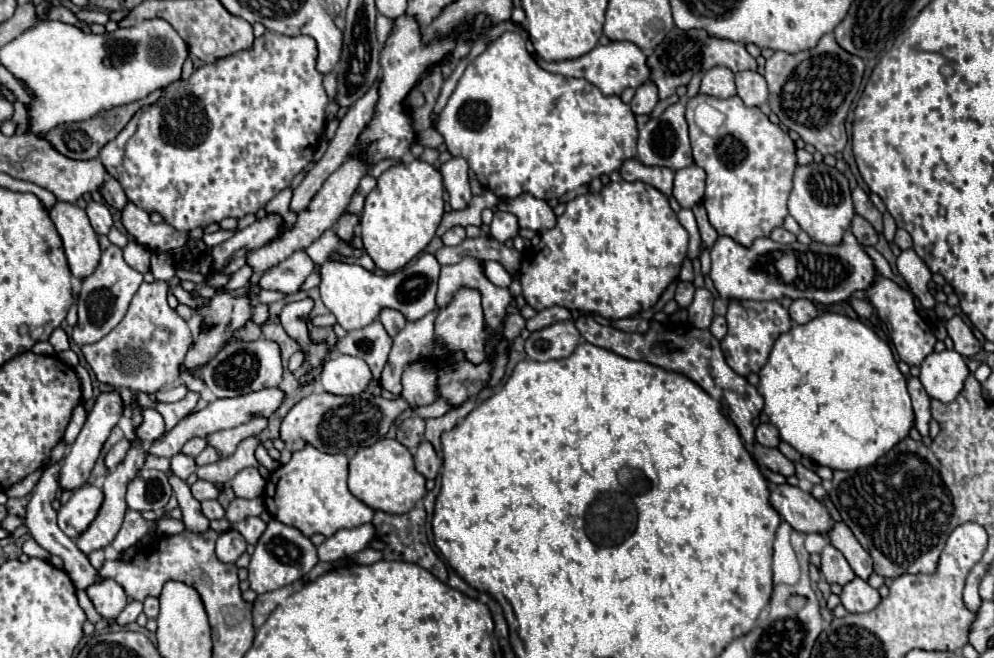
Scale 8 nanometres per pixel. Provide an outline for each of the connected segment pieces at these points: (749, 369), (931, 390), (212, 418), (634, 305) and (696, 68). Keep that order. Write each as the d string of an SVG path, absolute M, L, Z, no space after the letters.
M732 299L728 305L726 323L728 323L728 333L720 341L720 345L724 351L726 363L742 377L746 377L748 373L758 373L770 355L770 347L774 345L774 339L778 339L778 335L790 331L790 327L792 327L792 319L790 319L788 311L778 301Z
M956 351L930 353L920 365L920 381L932 399L950 403L962 391L968 367L962 355Z
M272 387L272 389L262 389L262 391L254 391L254 393L248 393L248 395L240 395L240 397L234 397L234 399L216 399L214 403L210 403L206 409L194 413L194 415L188 415L184 417L170 433L164 435L162 441L156 441L148 453L152 455L162 455L162 457L174 457L176 453L180 453L182 445L192 439L192 437L208 437L210 433L214 431L222 431L222 429L232 429L236 425L242 425L242 423L248 423L250 419L254 417L270 417L286 399L286 393L280 389L280 387Z
M640 181L610 183L598 193L584 193L568 201L566 211L558 217L558 225L542 233L538 251L534 257L526 255L520 269L522 295L534 311L560 305L570 311L598 313L610 321L624 319L656 305L664 289L678 279L686 251L688 233L678 223L666 195Z
M674 27L664 37L664 41L656 47L656 51L648 57L648 65L652 69L652 81L658 87L658 99L660 101L664 101L670 95L674 95L680 85L688 85L688 81L696 73L708 71L710 67L716 67L716 65L728 67L734 73L756 71L756 59L748 55L748 51L744 49L742 43L724 41L724 39L712 39L712 37L708 37L706 31L698 31L698 29L682 31L678 27Z

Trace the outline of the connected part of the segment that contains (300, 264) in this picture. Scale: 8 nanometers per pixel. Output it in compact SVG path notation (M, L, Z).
M296 251L286 261L272 267L262 279L260 287L270 291L280 291L284 295L298 293L306 277L314 271L314 261L308 257L306 251Z

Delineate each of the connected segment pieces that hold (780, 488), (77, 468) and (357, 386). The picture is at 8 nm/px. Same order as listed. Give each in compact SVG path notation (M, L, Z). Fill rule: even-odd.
M788 483L770 485L770 503L800 533L828 535L834 527L834 519L822 501Z
M114 391L114 393L102 393L96 399L96 405L88 413L88 419L86 419L80 435L70 445L70 451L64 457L64 463L62 463L62 469L60 469L60 489L62 491L76 491L82 485L86 485L86 481L88 481L88 477L92 473L92 467L94 467L94 463L96 463L96 459L100 455L100 449L102 449L104 441L108 439L112 427L120 421L122 411L124 411L124 407L122 407L122 399L120 399L118 391Z
M336 355L324 365L320 383L332 395L360 395L372 379L364 359L352 355Z

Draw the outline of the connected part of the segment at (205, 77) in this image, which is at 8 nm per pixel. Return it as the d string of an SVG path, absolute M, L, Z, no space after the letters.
M266 31L262 37L258 37L254 41L254 47L250 51L240 51L236 55L218 59L216 63L206 63L204 67L196 69L188 81L180 79L180 81L168 85L158 103L140 109L130 119L128 127L124 127L116 139L112 139L110 143L106 143L102 147L100 161L106 167L106 171L114 179L118 179L126 197L136 207L142 207L148 213L152 213L152 211L160 213L164 217L164 221L168 225L176 227L178 231L190 231L196 227L206 227L210 223L220 223L226 217L240 219L246 213L256 213L258 209L262 209L274 195L278 195L284 187L288 187L292 183L294 175L298 175L306 165L310 165L316 143L318 143L318 133L324 129L326 105L328 105L328 97L322 87L322 73L316 71L316 43L314 43L314 39L306 37L306 35L286 37L286 35L278 35L274 31Z

